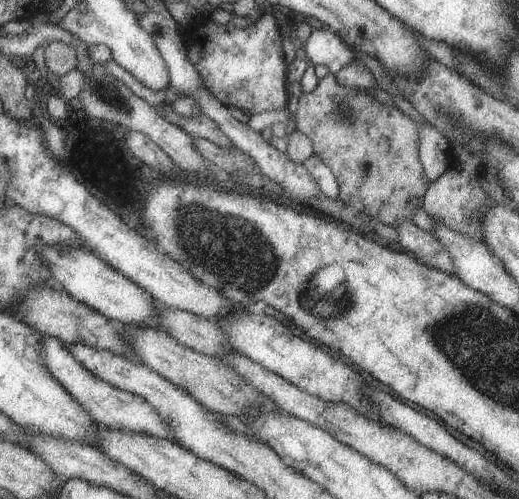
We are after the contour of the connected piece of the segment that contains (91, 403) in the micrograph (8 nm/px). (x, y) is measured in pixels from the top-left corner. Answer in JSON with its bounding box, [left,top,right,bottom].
[42,336,174,442]

